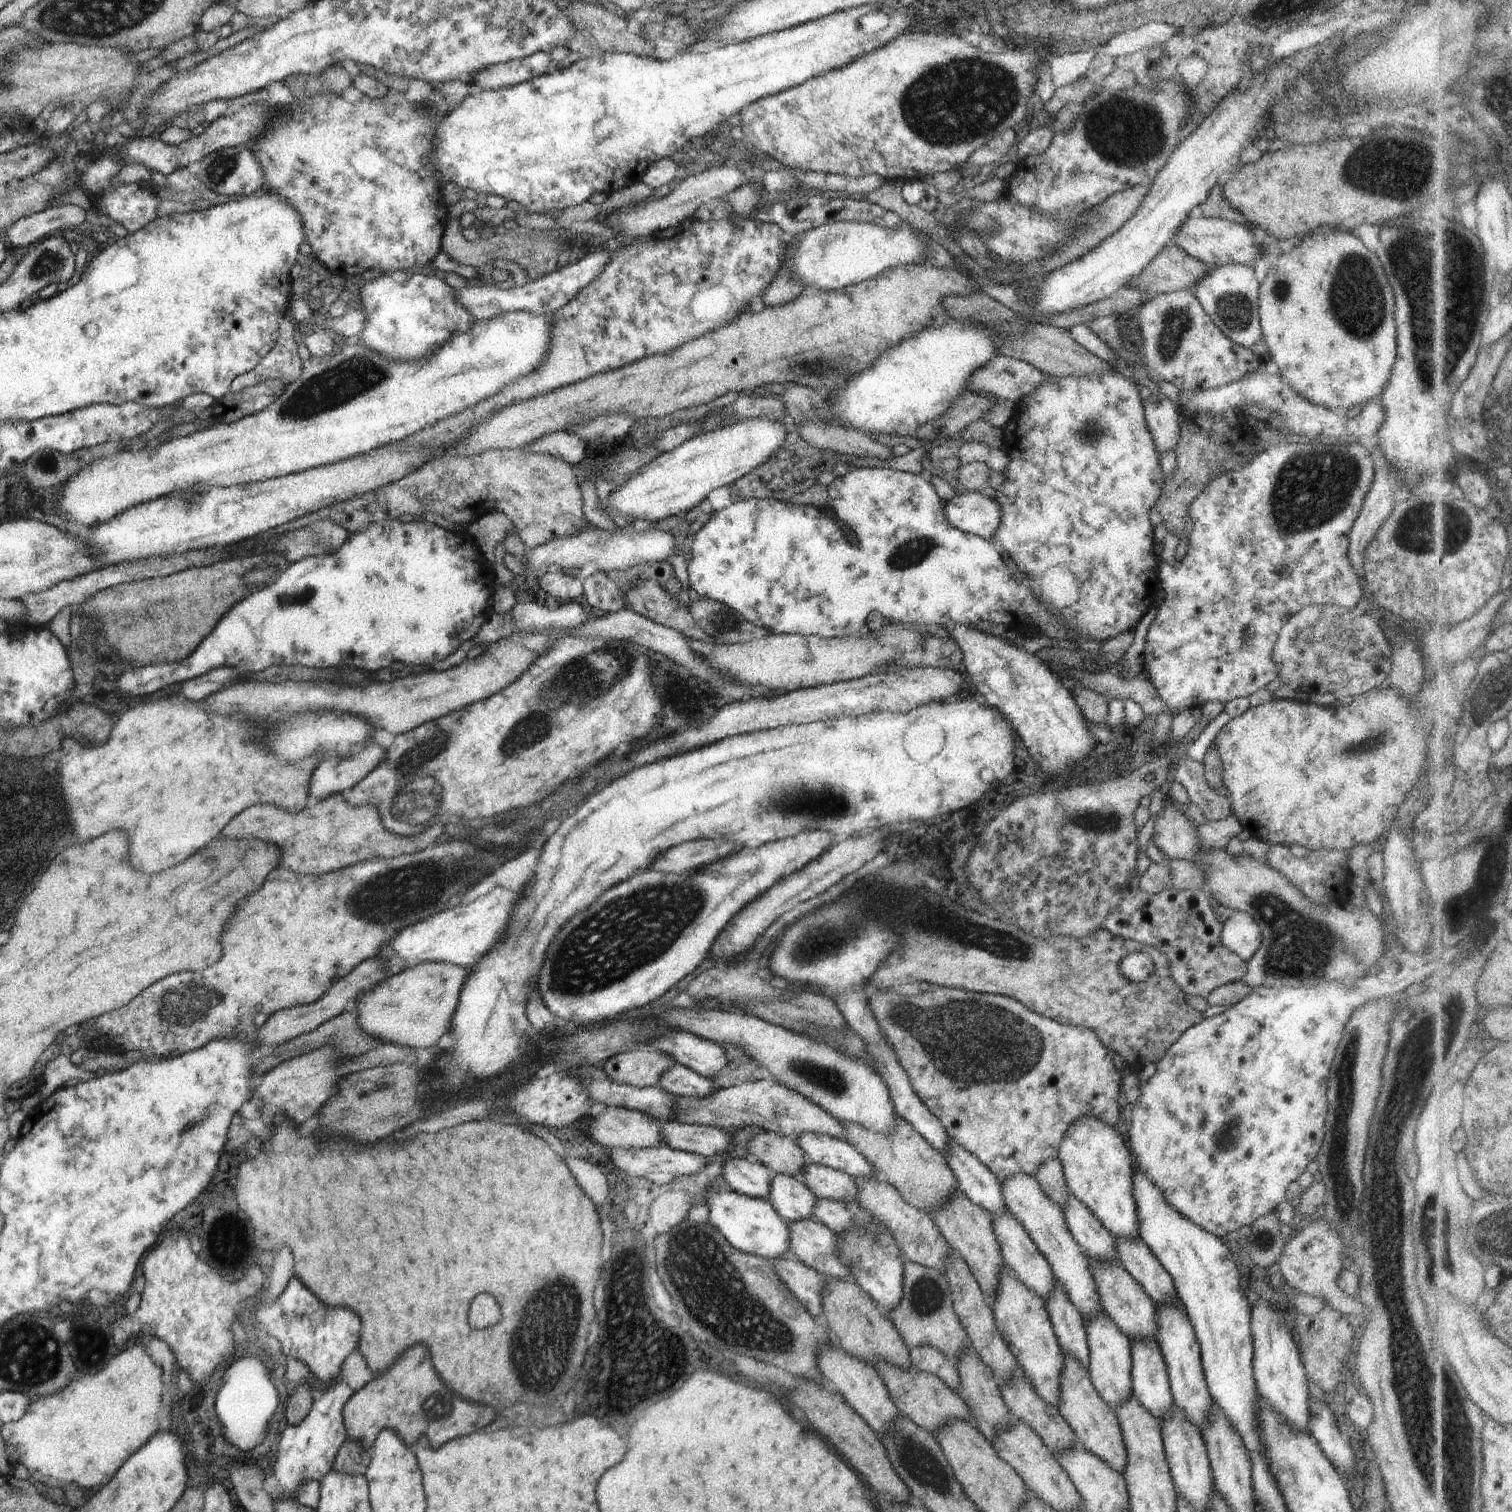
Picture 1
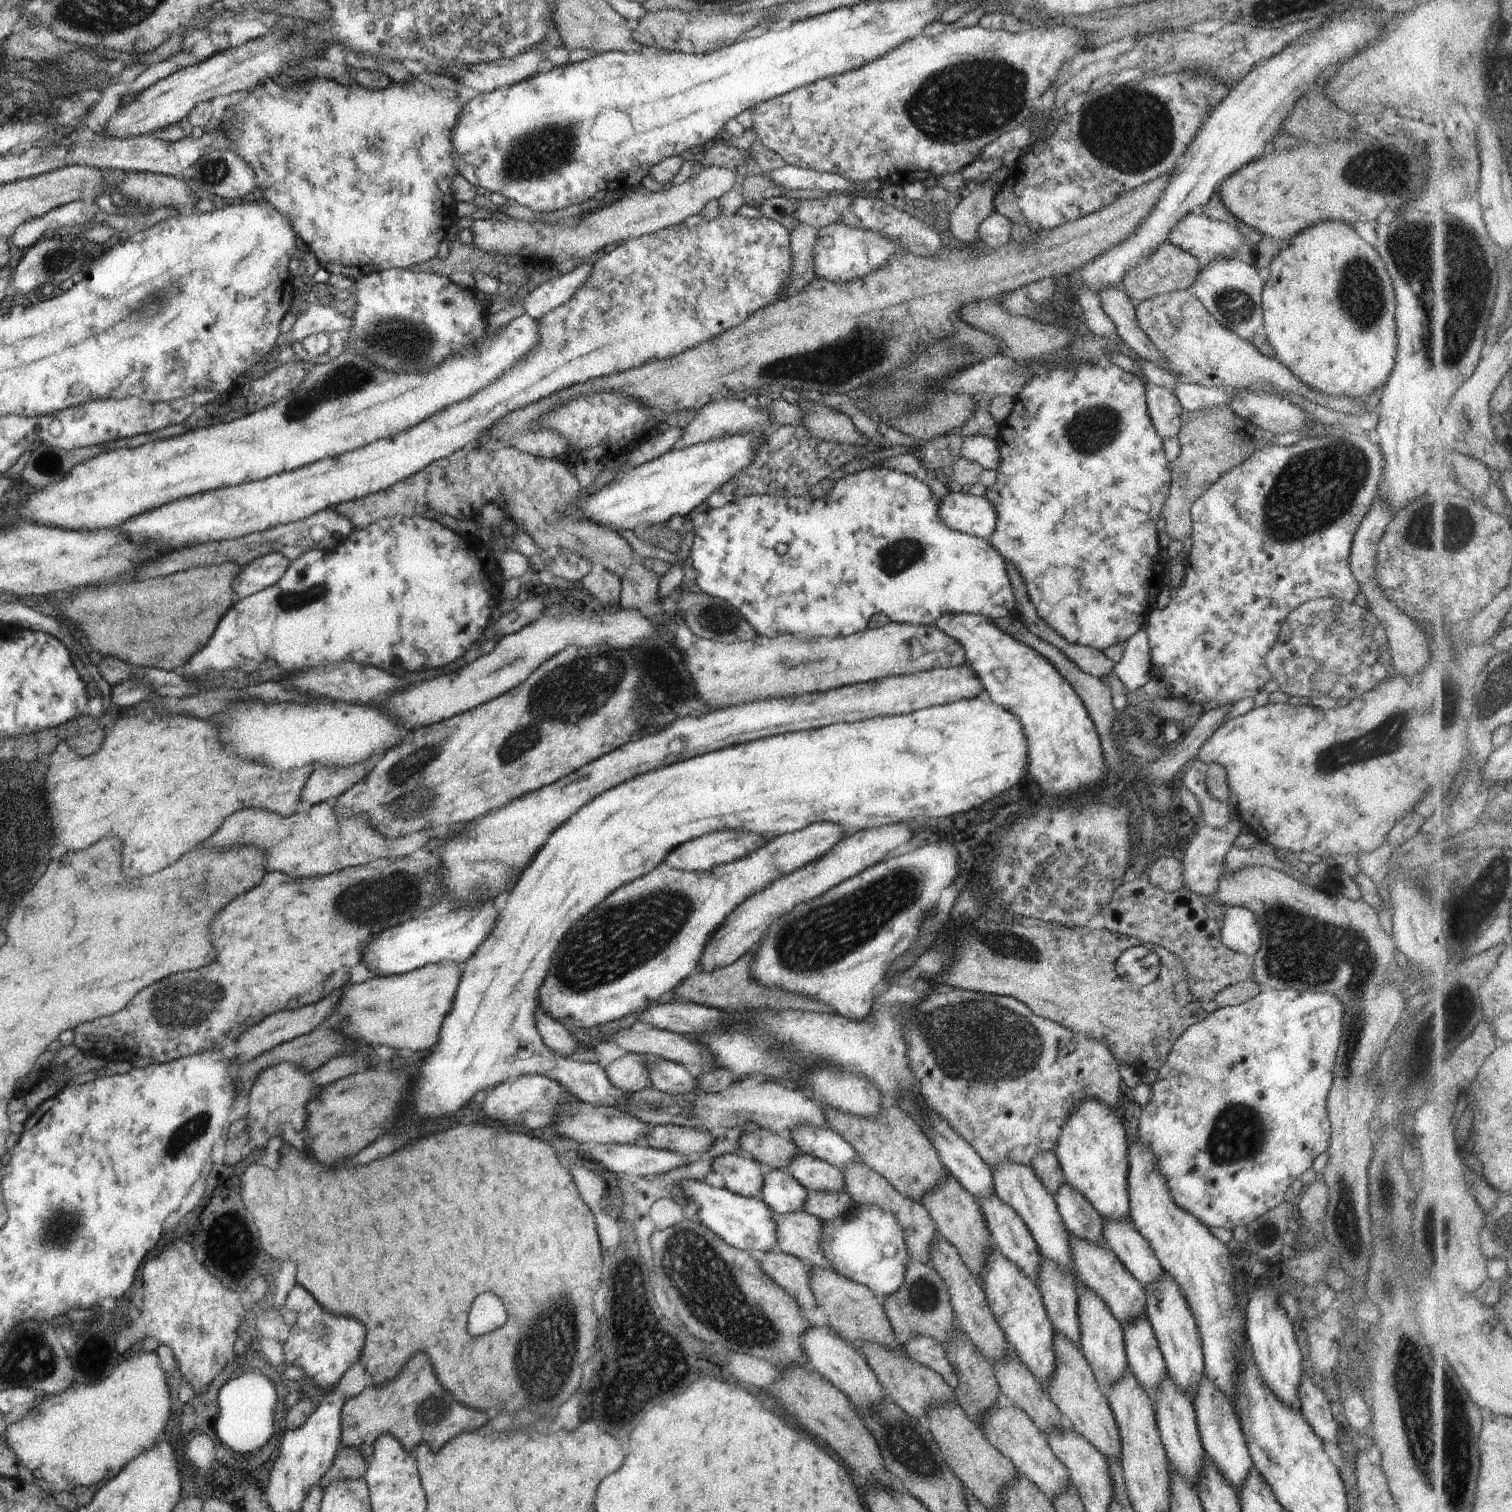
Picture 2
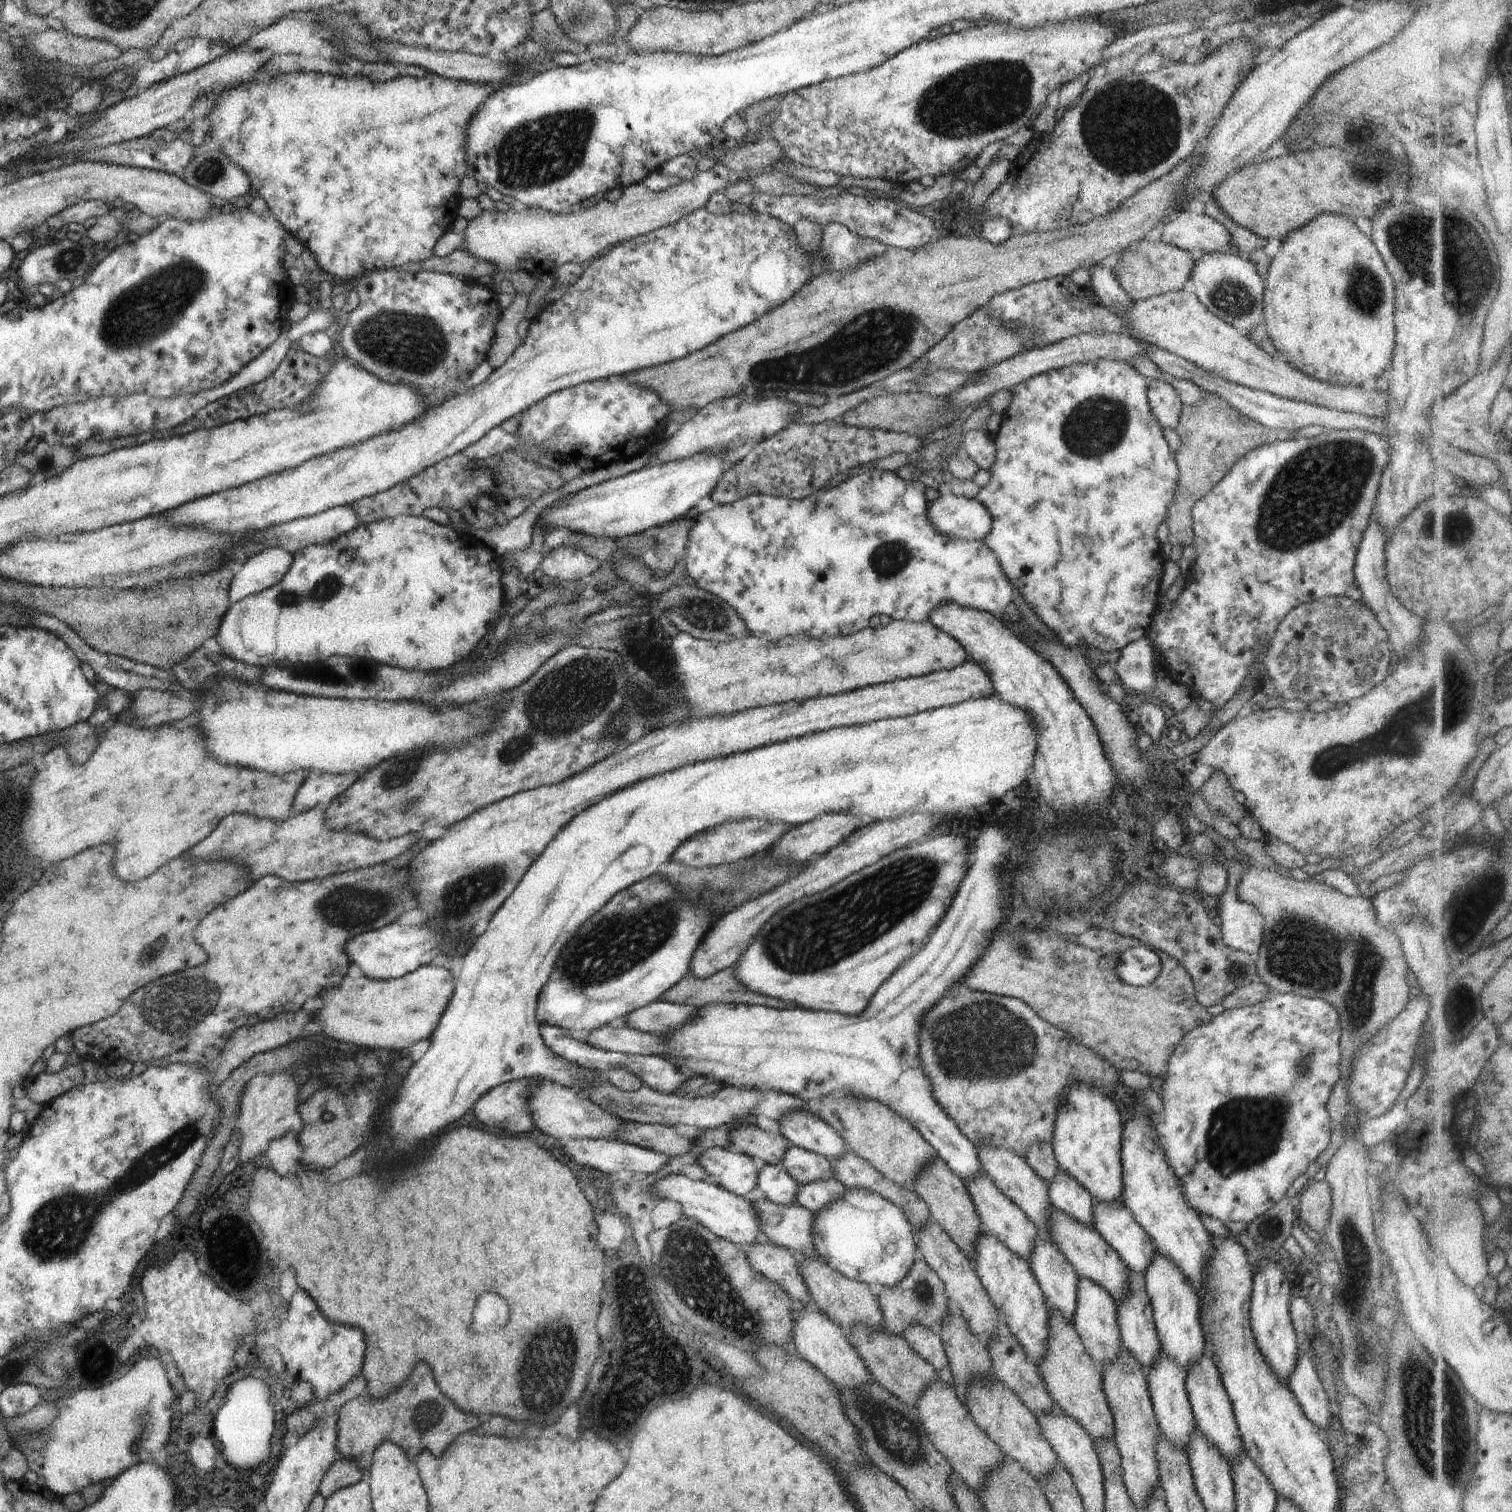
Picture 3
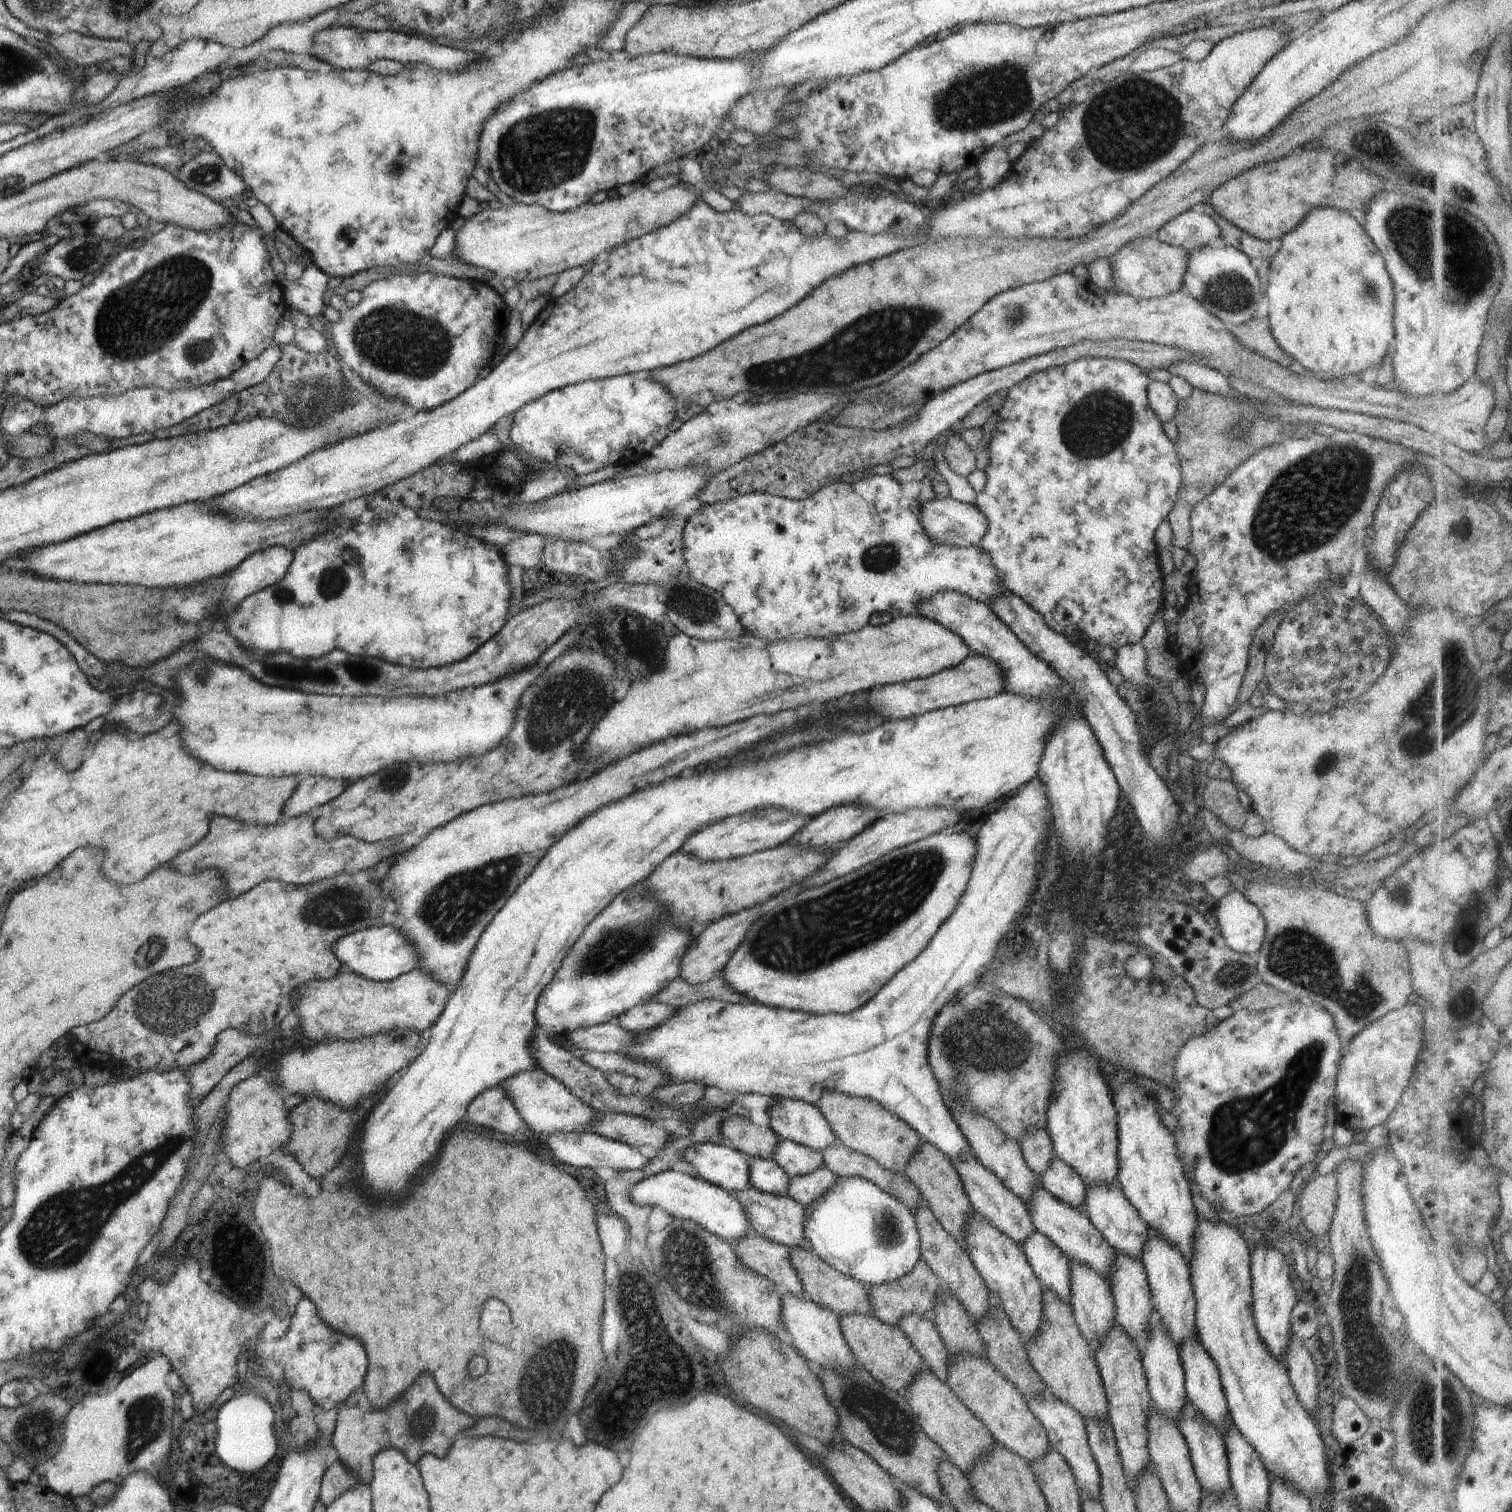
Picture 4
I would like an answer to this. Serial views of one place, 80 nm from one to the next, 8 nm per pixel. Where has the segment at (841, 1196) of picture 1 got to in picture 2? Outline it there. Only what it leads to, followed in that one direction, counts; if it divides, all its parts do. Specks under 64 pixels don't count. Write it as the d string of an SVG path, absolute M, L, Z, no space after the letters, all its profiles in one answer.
M800 1152L786 1170L805 1188L815 1191L846 1191L843 1174L834 1165Z

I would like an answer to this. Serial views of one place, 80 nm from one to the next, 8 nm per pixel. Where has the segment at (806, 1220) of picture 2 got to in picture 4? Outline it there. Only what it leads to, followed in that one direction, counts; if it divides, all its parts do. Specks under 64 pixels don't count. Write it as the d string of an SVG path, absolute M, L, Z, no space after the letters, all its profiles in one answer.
M752 1186L746 1190L730 1194L734 1195L734 1198L738 1200L744 1209L745 1217L748 1219L752 1232L788 1248L806 1246L808 1249L805 1236L803 1235L805 1208L802 1204L796 1202L788 1195L770 1194Z

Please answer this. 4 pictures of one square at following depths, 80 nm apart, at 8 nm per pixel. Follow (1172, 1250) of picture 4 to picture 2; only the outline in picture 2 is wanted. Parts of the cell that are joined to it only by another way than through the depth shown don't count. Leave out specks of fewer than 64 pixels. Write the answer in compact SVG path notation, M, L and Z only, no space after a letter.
M1164 1271L1159 1279L1144 1286L1146 1293L1145 1314L1155 1332L1167 1372L1175 1383L1193 1400L1199 1380L1205 1372L1200 1331L1189 1307L1187 1298L1171 1274Z

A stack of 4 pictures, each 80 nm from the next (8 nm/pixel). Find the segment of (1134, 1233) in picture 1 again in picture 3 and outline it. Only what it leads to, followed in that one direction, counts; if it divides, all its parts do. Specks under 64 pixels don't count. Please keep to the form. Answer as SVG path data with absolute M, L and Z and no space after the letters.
M1076 1081L1063 1090L1063 1100L1055 1114L1051 1145L1059 1168L1071 1174L1096 1201L1121 1202L1122 1133L1123 1123L1114 1101L1096 1085Z

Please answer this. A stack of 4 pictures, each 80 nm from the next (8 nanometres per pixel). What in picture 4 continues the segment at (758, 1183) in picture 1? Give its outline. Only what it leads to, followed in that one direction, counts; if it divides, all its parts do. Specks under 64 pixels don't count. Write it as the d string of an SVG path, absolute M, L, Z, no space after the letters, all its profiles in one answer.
M694 1143L683 1150L681 1158L694 1166L696 1177L730 1193L751 1186L748 1161L736 1149L717 1143Z

